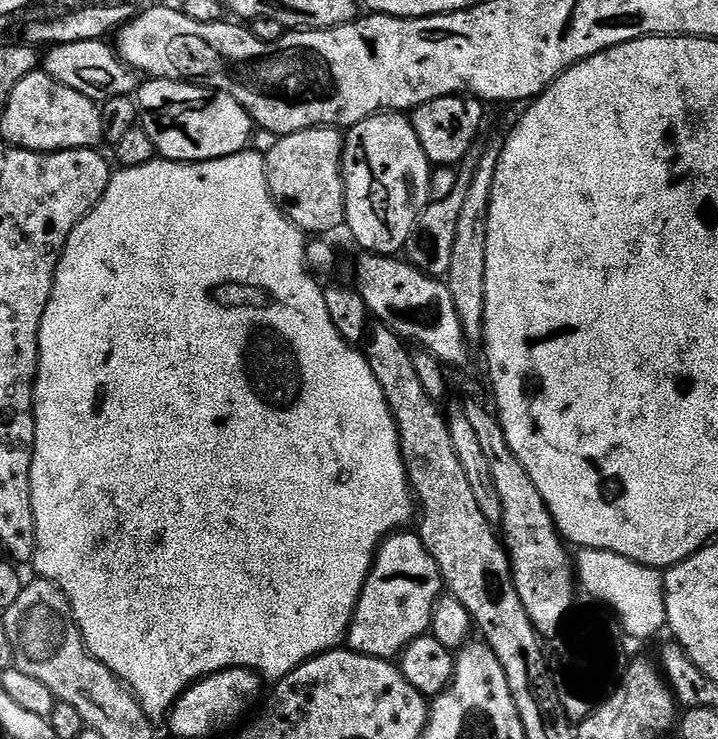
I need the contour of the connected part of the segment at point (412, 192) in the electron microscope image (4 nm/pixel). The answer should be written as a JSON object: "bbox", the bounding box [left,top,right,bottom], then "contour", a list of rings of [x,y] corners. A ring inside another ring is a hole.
{"bbox":[344,112,433,256],"contour":[[[381,112],[377,115],[366,118],[362,122],[358,122],[353,128],[347,129],[344,136],[344,219],[346,221],[347,231],[352,231],[352,236],[361,244],[363,251],[368,254],[377,256],[390,256],[399,253],[404,247],[406,238],[410,238],[410,234],[416,225],[418,214],[430,202],[430,178],[432,177],[433,165],[429,164],[426,154],[422,150],[422,142],[418,142],[418,134],[414,134],[414,126],[411,119],[407,115],[399,112]]]}

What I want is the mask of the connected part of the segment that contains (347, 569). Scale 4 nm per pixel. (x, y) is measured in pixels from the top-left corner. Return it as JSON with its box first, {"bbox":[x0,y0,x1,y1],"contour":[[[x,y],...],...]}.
{"bbox":[28,150,414,722],"contour":[[[245,150],[221,160],[207,160],[201,164],[178,164],[175,160],[157,158],[149,164],[113,171],[112,180],[106,186],[106,194],[96,203],[88,217],[74,229],[66,242],[64,253],[56,267],[50,302],[42,314],[42,326],[38,334],[40,361],[36,371],[36,392],[32,395],[32,415],[36,417],[36,447],[32,449],[32,465],[28,471],[36,523],[36,553],[33,554],[30,564],[31,567],[36,567],[35,575],[39,579],[55,584],[68,599],[68,604],[72,607],[72,619],[79,626],[84,636],[84,644],[94,659],[102,662],[132,689],[142,710],[154,722],[163,721],[171,713],[177,698],[191,684],[197,684],[199,680],[205,680],[215,672],[227,668],[249,668],[265,681],[275,682],[286,678],[286,674],[290,674],[298,665],[321,656],[323,652],[339,649],[345,643],[356,603],[376,560],[376,551],[393,532],[401,531],[407,525],[404,523],[414,516],[412,486],[408,483],[406,466],[400,453],[400,435],[386,402],[386,394],[382,394],[382,386],[378,386],[378,378],[374,378],[374,370],[370,370],[363,351],[346,343],[342,334],[334,330],[334,322],[330,322],[330,313],[326,311],[324,288],[316,285],[317,277],[310,271],[305,260],[305,233],[293,226],[281,212],[268,189],[265,157],[252,151]]]}

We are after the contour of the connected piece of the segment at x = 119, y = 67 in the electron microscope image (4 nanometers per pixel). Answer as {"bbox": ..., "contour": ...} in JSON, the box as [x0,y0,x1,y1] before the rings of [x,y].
{"bbox":[42,40,138,102],"contour":[[[108,40],[53,44],[43,53],[42,70],[54,82],[62,82],[62,86],[70,86],[70,90],[78,90],[78,94],[97,102],[115,96],[132,96],[138,88],[138,74],[120,59]]]}

